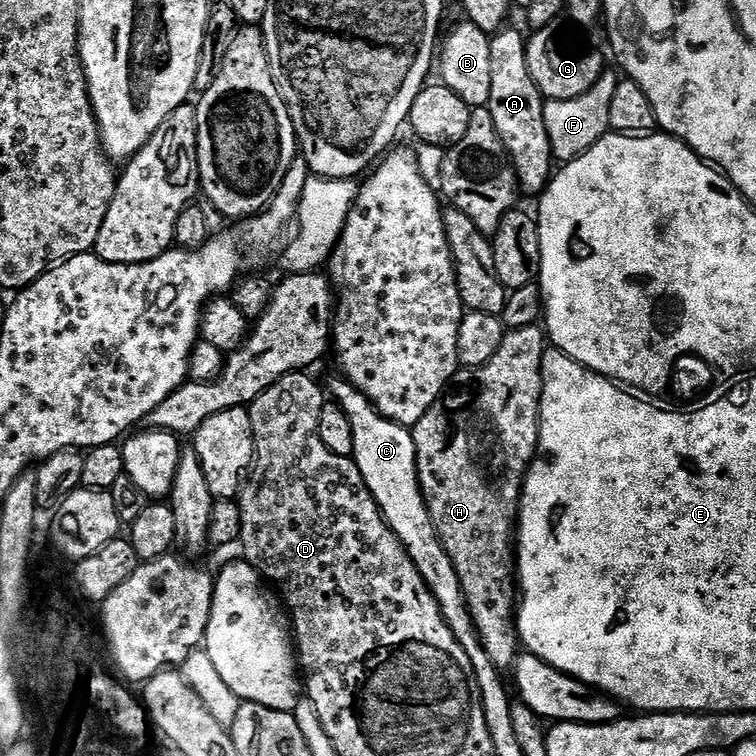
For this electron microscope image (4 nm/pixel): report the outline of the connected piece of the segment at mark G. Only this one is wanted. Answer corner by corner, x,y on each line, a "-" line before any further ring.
548,22
537,27
533,36
527,37
526,58
530,66
530,74
539,86
541,94
548,100
569,100
578,98
598,82
598,78
606,71
604,56
596,48
587,48
576,36
568,33
569,25

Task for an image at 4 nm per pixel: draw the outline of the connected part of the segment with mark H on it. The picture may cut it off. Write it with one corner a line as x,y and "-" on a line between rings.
531,324
525,328
505,331
502,346
498,346
498,354
490,358
481,368
457,371
451,384
444,390
444,395
422,414
418,423
411,425
416,465
418,466
418,482
420,493
428,503
432,525
446,554
452,559
454,570
458,572
460,585
464,588
464,597
472,615
472,621
480,641
484,644
486,654
490,654
490,662
494,662
501,670
511,669
518,655
518,637
516,634
516,614
518,611
518,573
516,570
516,549
518,540
518,517
520,515
520,495
524,493
524,480
528,476
528,467
536,458
536,449
540,446
540,395
542,394
542,378
540,377
540,360
546,347
546,332
543,327

